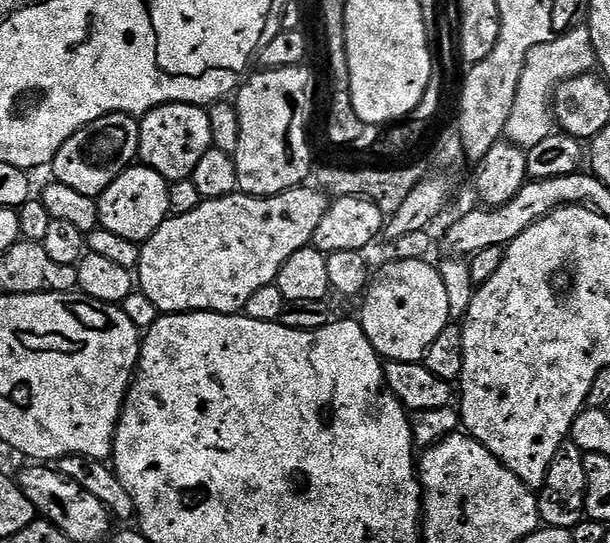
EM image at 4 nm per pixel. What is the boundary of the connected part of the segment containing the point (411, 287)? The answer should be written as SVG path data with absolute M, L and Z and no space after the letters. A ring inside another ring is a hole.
M427 260L388 261L380 274L371 278L366 292L363 294L364 306L360 309L358 320L366 331L366 339L374 346L381 358L388 361L423 362L428 354L430 343L442 335L442 331L450 323L448 304L446 303L446 283L442 283L442 275L435 264L427 265Z

